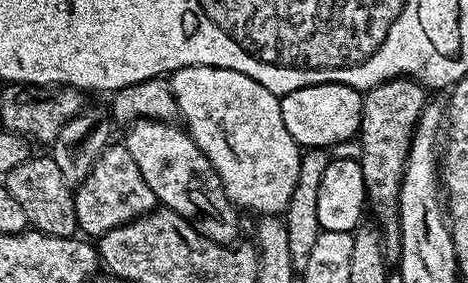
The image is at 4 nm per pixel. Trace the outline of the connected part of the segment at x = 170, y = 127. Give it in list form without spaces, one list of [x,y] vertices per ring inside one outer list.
[[[135,119],[127,124],[125,131],[128,132],[122,136],[124,148],[130,157],[134,157],[146,185],[154,189],[156,200],[167,210],[181,215],[194,230],[210,241],[235,244],[238,239],[236,234],[240,231],[240,219],[236,216],[238,208],[229,201],[214,165],[210,165],[187,130],[176,125],[175,122],[162,119]]]

